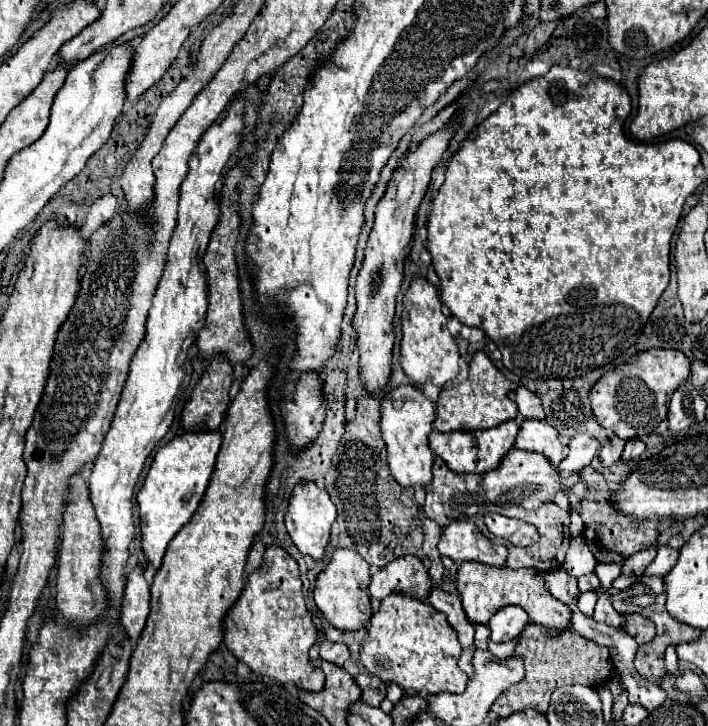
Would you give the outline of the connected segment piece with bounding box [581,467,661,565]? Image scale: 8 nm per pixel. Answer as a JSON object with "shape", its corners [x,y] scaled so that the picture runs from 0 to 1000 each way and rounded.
{"shape":[[[838,643],[823,646],[821,660],[832,665],[832,679],[821,690],[821,712],[826,720],[823,740],[843,773],[849,773],[849,775],[869,775],[871,773],[879,778],[888,766],[900,759],[914,756],[914,753],[928,753],[928,742],[934,737],[928,712],[919,712],[919,715],[914,712],[911,718],[900,718],[900,712],[871,707],[871,701],[863,690],[866,674],[857,671],[857,663],[852,660],[852,654],[843,652]]]}

